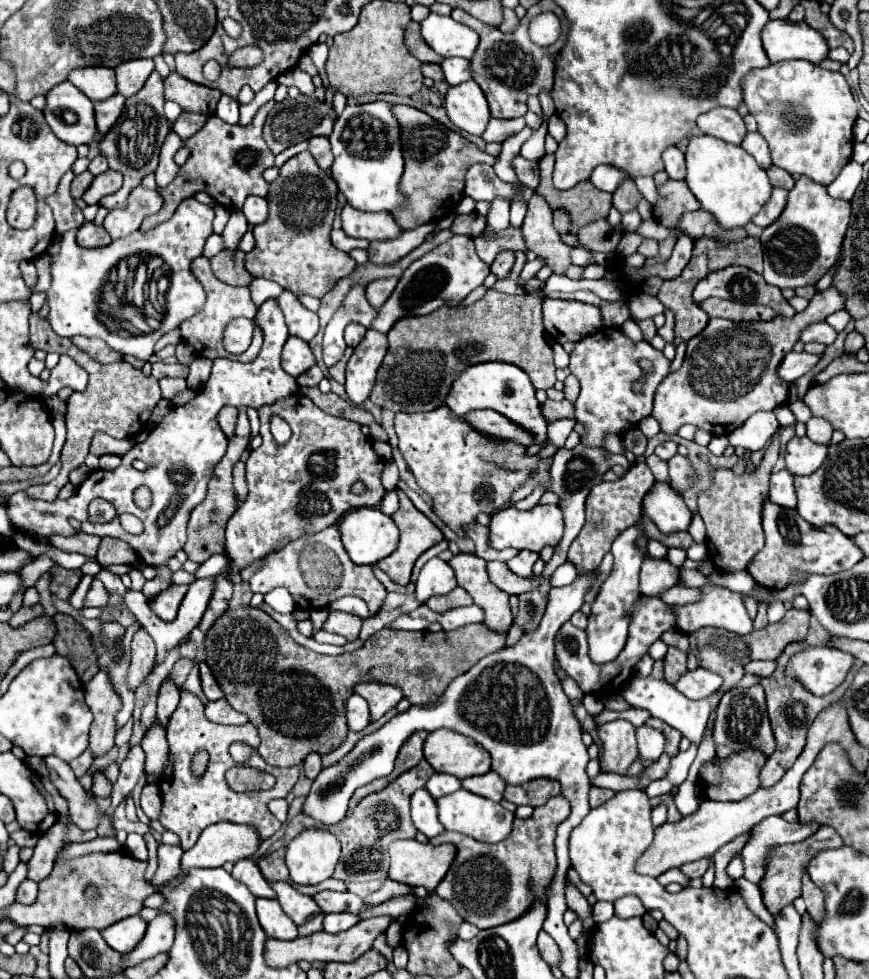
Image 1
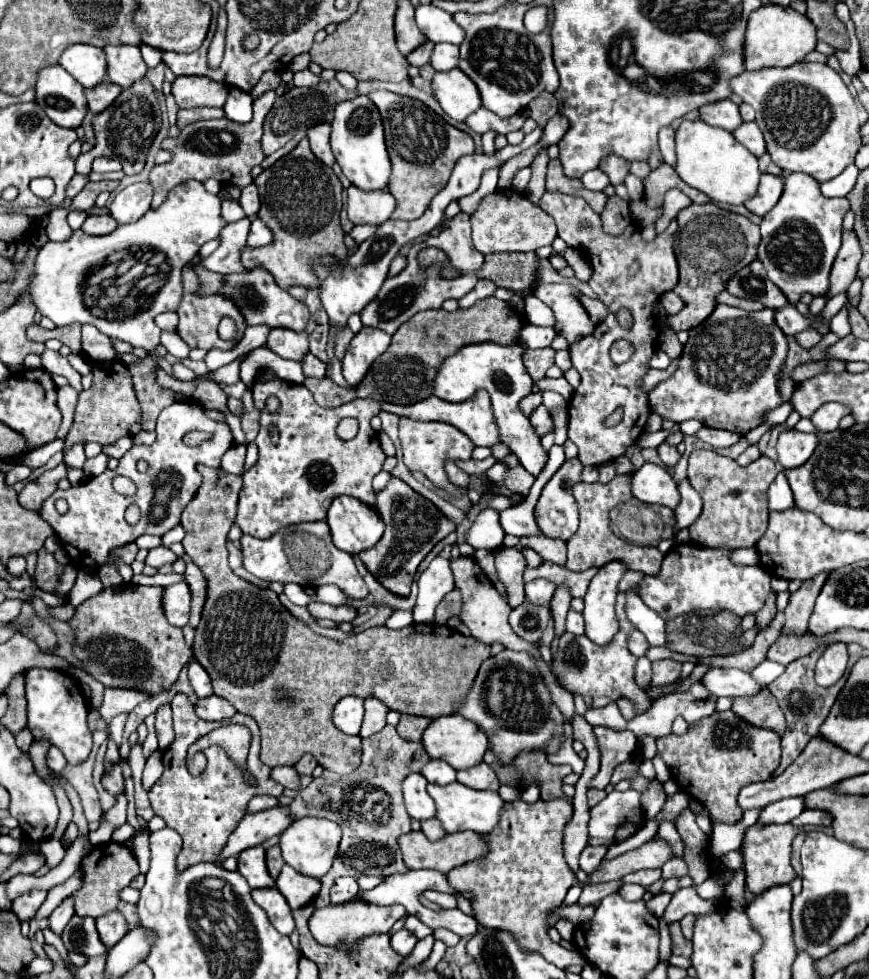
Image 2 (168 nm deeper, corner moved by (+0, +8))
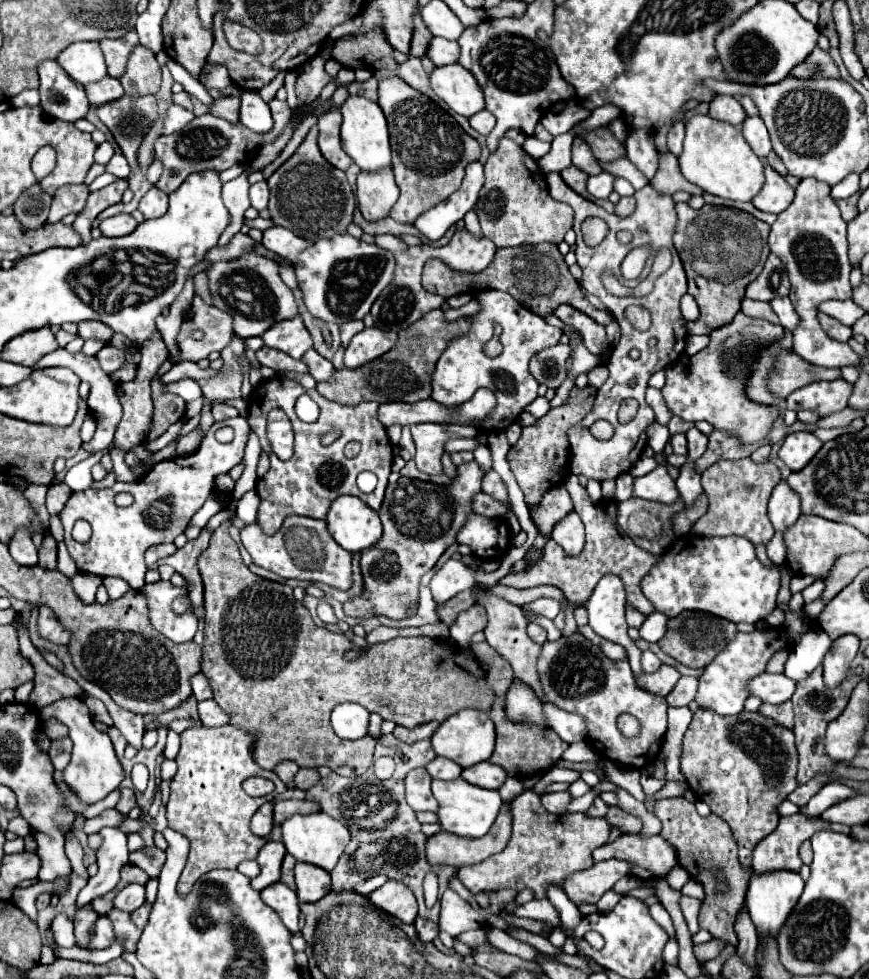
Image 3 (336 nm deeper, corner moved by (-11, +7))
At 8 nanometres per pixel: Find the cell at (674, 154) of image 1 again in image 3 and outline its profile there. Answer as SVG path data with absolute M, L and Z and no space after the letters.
M676 121L672 129L668 131L668 151L674 155L682 153L682 141L684 141L684 123Z

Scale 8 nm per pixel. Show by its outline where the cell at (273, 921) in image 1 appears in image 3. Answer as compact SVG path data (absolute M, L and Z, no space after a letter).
M282 881L272 883L270 887L266 887L260 893L260 897L270 909L274 909L280 915L282 923L288 927L290 933L300 933L302 931L304 919L302 919L300 907L298 907L298 897L288 885L284 885Z

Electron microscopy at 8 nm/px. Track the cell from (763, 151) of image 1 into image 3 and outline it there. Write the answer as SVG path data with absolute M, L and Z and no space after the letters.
M746 117L744 123L742 123L742 135L744 139L748 141L748 145L752 147L752 151L764 159L770 149L772 149L772 143L768 139L768 131L766 131L766 125L760 117Z

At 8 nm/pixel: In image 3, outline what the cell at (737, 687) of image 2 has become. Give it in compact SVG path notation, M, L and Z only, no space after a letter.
M762 673L754 677L748 685L750 693L760 697L764 703L784 703L790 701L794 695L796 681L788 679L786 675L772 675L772 673Z

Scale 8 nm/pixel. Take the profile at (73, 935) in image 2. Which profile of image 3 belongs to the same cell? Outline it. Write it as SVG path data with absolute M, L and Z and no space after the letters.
M80 907L74 915L74 935L76 945L86 947L90 943L90 927L96 923L98 913L92 907Z

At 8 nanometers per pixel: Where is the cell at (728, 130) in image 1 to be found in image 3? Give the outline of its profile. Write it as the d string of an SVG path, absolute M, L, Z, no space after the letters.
M716 95L710 101L710 117L718 121L726 121L730 125L740 125L746 119L742 105L730 95Z

